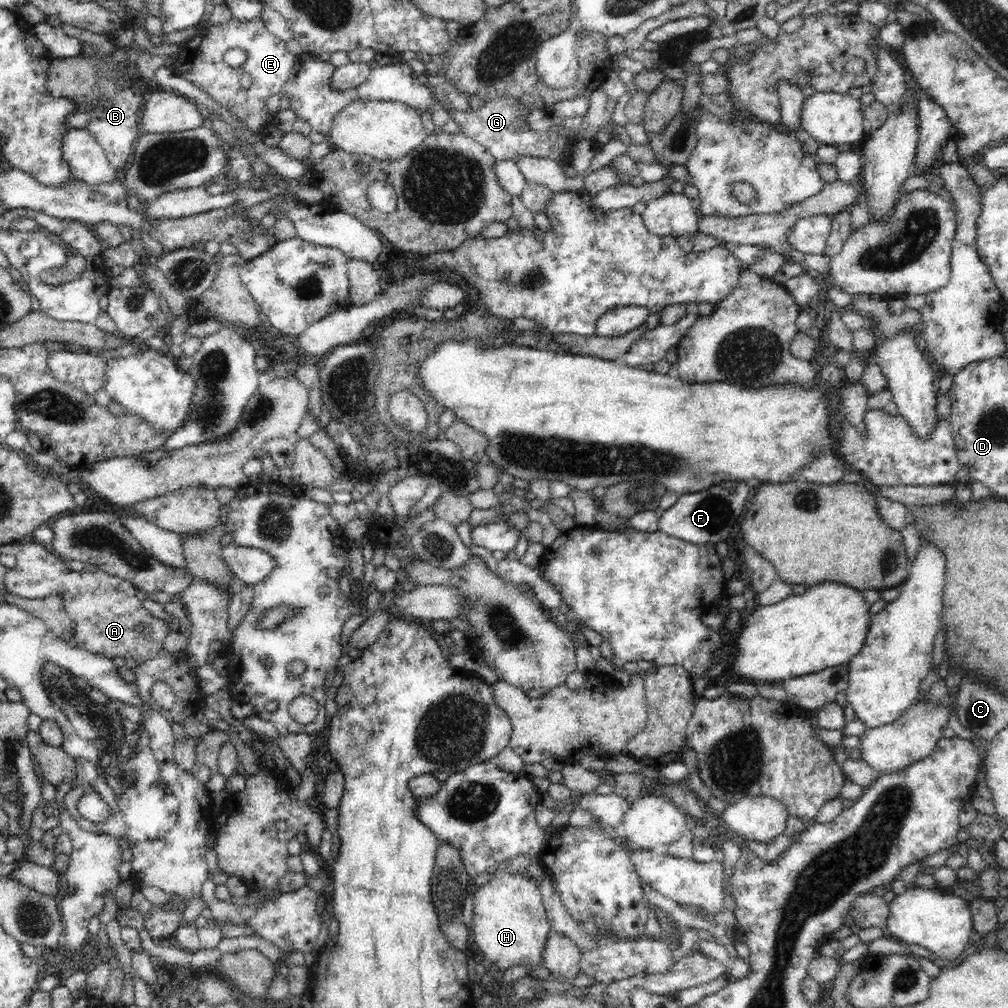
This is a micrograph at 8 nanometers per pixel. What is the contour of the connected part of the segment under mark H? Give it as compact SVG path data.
M501 867L494 870L493 878L472 891L473 927L470 934L484 962L495 972L504 972L516 965L538 966L543 958L551 926L543 907L539 882L522 872L516 875Z

